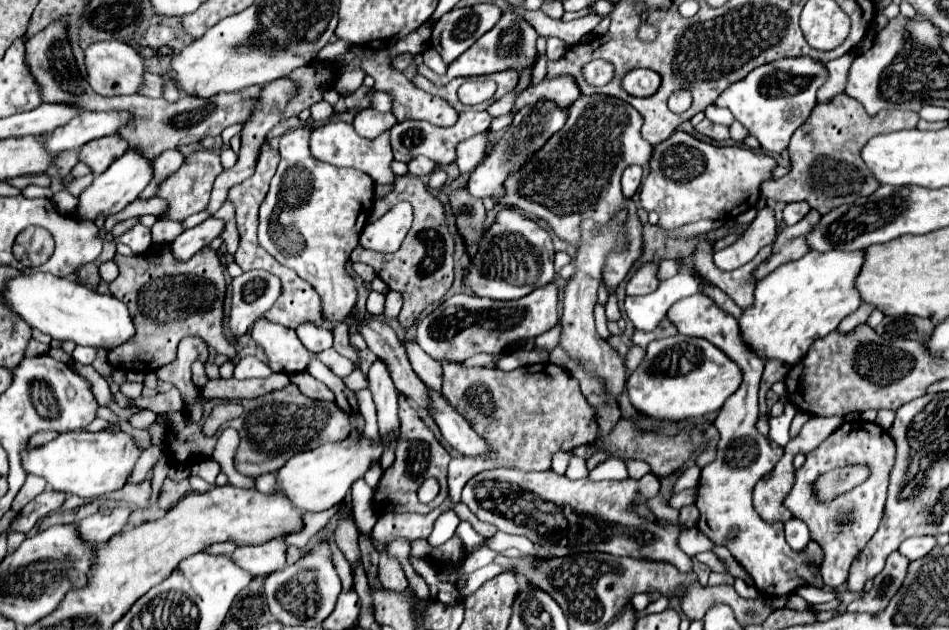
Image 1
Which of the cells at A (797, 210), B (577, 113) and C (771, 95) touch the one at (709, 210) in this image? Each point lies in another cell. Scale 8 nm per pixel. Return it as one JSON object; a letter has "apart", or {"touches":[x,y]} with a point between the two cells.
{"A":"apart","B":{"touches":[650,158]},"C":{"touches":[765,151]}}

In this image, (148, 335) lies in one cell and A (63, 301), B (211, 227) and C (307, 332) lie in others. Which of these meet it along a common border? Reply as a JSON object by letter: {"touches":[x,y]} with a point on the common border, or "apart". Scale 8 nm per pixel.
{"A":{"touches":[130,317]},"B":{"touches":[182,260]},"C":"apart"}

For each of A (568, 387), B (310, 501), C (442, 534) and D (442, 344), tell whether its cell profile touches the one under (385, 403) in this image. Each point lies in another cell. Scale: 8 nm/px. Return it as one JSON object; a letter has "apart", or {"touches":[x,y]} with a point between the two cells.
{"A":"apart","B":{"touches":[388,432]},"C":"apart","D":"apart"}

